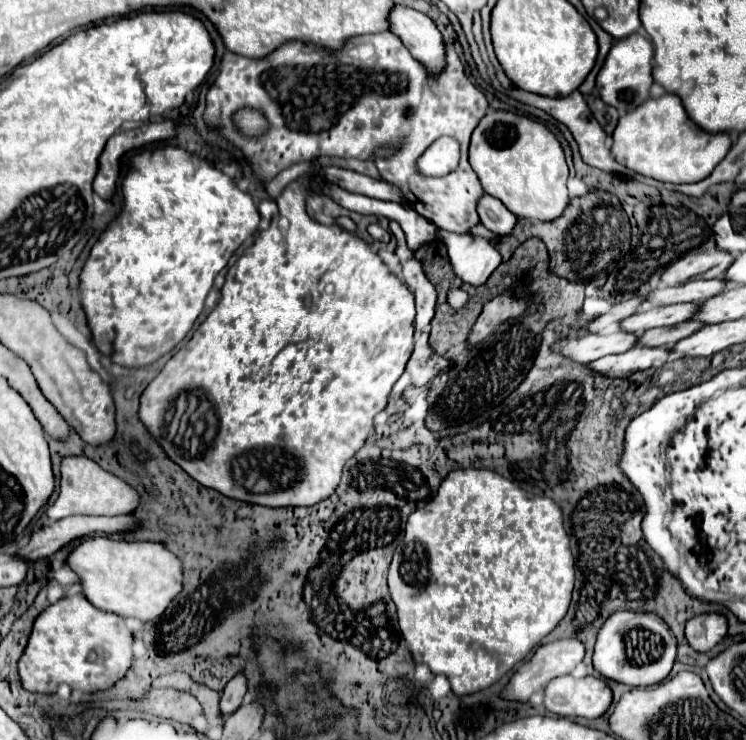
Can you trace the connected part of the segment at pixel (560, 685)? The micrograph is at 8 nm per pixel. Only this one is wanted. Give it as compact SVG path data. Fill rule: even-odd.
M564 668L544 688L544 706L558 716L602 716L612 704L610 686L596 676L574 678ZM568 674L568 676L562 676Z

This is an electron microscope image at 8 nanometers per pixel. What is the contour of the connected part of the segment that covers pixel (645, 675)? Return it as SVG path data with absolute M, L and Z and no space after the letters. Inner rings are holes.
M614 612L598 632L594 668L608 680L634 688L660 684L676 660L676 638L662 618L650 612Z

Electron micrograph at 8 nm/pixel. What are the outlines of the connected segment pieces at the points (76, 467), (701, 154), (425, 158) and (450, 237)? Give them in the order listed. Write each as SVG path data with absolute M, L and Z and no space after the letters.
M66 456L62 458L60 464L60 494L46 508L48 518L60 520L66 516L76 516L76 514L92 514L92 516L120 516L120 514L130 514L138 506L138 494L132 490L126 482L116 478L114 474L102 470L94 460L86 456Z
M664 94L660 98L648 98L642 106L624 114L612 134L612 154L614 160L642 176L686 184L704 180L730 150L728 134L708 134L698 128L686 114L682 102L674 94Z
M442 136L438 138L420 158L418 166L422 170L422 174L430 174L430 176L444 176L448 172L452 172L458 166L460 160L460 146L454 138Z
M438 230L438 238L446 244L452 268L462 282L482 286L502 264L500 252L482 236L472 236L470 232L454 234Z

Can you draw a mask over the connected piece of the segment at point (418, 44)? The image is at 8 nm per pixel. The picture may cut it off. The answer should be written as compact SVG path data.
M396 6L390 12L390 32L400 36L408 52L424 64L428 76L438 76L446 66L446 44L436 24L422 12Z

